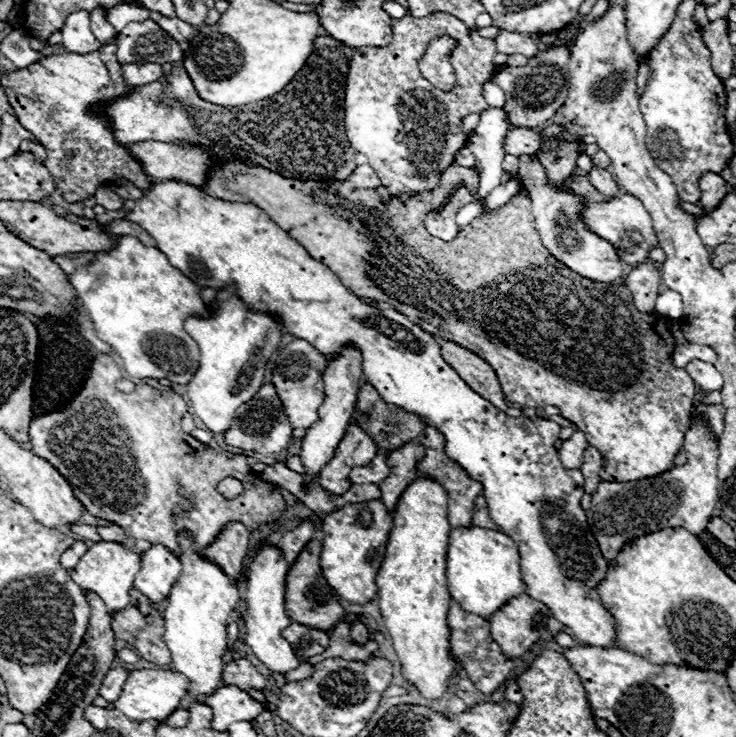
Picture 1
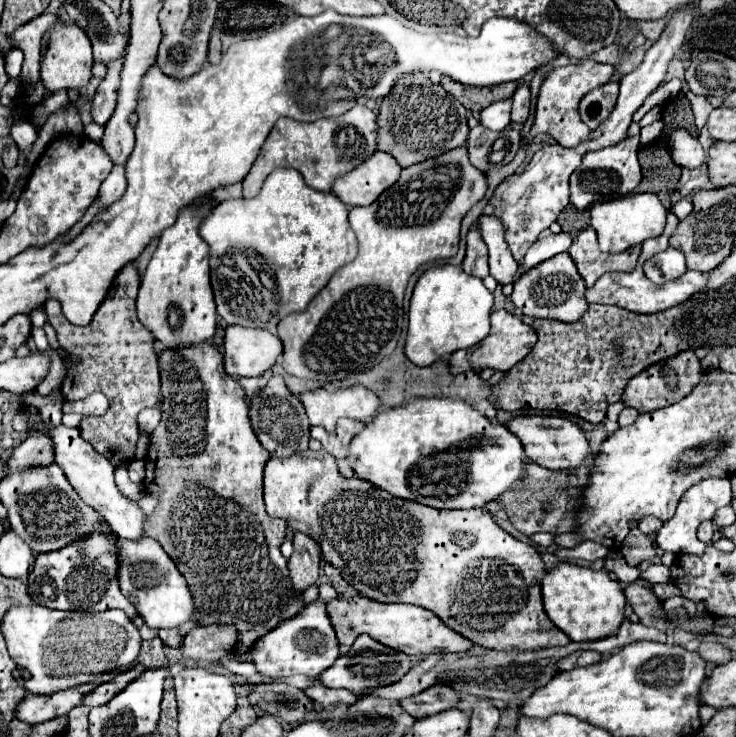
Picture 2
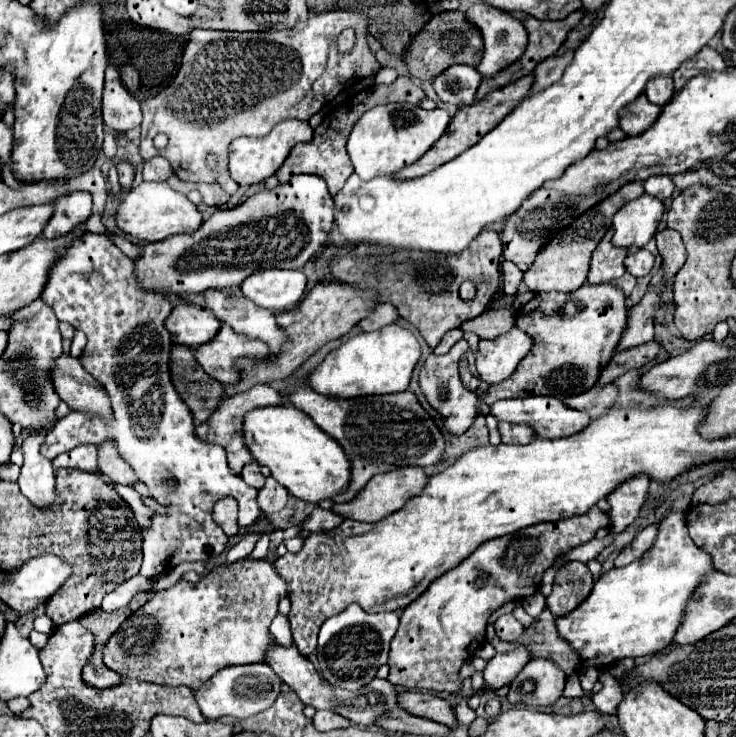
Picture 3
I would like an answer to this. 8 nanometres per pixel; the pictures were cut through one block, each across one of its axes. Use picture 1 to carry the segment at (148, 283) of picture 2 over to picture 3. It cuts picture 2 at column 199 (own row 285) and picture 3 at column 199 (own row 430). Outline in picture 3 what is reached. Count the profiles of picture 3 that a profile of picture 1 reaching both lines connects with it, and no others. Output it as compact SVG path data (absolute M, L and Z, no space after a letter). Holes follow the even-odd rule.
M84 232L66 248L64 256L60 256L56 264L52 264L48 284L44 284L44 292L40 294L40 298L54 310L60 322L68 322L76 330L82 330L88 336L88 344L80 356L82 366L102 384L112 404L110 422L102 422L100 418L92 418L90 414L74 412L74 410L68 416L60 418L44 438L44 444L40 448L42 456L54 460L56 456L80 444L100 446L100 442L114 440L118 454L132 466L138 480L148 486L150 498L154 498L160 506L166 508L164 514L160 516L166 520L150 520L150 526L142 530L142 542L144 542L142 544L144 560L140 568L142 576L156 578L172 570L180 562L210 560L222 554L226 536L224 530L216 526L216 522L212 520L214 504L224 496L236 498L240 506L240 528L252 526L262 516L262 510L256 502L258 498L256 488L248 486L240 476L232 474L232 470L228 468L224 448L216 444L206 444L194 434L192 414L188 406L180 400L176 390L172 388L170 368L168 368L172 338L164 328L164 320L172 312L168 296L164 296L164 292L144 292L144 288L136 284L134 262L128 256L124 256L114 246L114 242L108 240L106 236Z

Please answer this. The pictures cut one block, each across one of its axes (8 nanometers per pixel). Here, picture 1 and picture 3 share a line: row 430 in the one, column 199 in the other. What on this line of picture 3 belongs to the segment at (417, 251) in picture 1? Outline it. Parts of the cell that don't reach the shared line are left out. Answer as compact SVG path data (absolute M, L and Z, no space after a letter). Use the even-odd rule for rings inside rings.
M266 560L218 566L198 584L180 580L168 590L156 592L120 624L104 644L104 664L122 678L196 690L226 666L264 662L264 652L274 640L268 628L286 588L288 584Z

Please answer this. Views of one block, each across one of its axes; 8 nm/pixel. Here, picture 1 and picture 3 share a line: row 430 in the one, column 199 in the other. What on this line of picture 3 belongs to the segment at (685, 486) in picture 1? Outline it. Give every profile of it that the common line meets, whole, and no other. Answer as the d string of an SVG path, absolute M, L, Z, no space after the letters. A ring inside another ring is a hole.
M244 664L244 666L228 666L216 672L206 684L202 684L196 694L196 702L206 720L218 720L222 716L232 716L236 720L246 720L266 708L270 708L280 694L280 678L268 668L268 664Z

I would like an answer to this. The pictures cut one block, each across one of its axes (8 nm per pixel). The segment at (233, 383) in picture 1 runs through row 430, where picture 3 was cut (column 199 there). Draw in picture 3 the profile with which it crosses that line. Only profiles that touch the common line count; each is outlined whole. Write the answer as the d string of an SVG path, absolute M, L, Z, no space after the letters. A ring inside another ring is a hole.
M140 182L130 188L116 208L116 224L122 232L140 242L160 242L174 234L194 232L202 224L202 212L180 192L172 190L168 182Z

